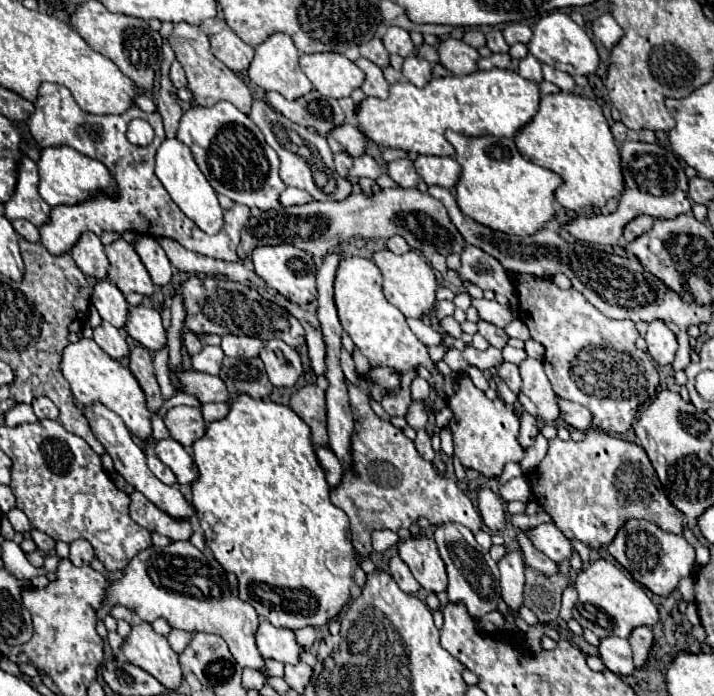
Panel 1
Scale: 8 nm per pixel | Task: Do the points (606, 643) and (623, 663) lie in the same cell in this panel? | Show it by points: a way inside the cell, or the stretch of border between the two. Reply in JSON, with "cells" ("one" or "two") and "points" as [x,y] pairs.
{"cells":"one","points":[[619,663]]}

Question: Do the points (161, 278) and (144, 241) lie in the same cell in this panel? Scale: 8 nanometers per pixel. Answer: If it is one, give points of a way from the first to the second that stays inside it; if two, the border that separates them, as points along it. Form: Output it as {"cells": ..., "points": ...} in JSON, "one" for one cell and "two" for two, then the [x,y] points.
{"cells":"one","points":[[149,260]]}

